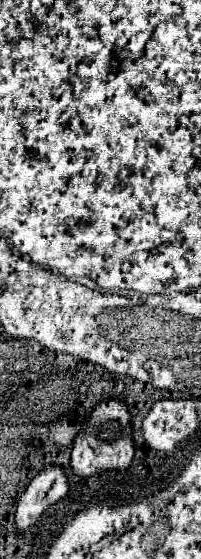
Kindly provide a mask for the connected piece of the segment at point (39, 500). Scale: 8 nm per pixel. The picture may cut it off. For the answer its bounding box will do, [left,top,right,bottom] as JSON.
[16,467,68,531]

